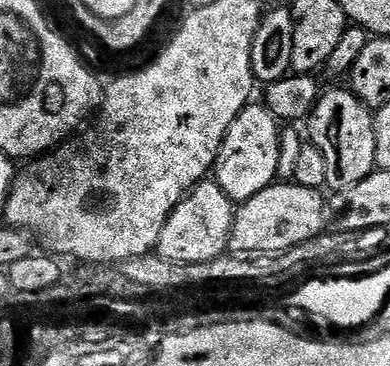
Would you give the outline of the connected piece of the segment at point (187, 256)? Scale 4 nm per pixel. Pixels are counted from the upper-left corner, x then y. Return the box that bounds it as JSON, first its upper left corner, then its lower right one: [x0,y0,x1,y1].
[155,180,236,264]

